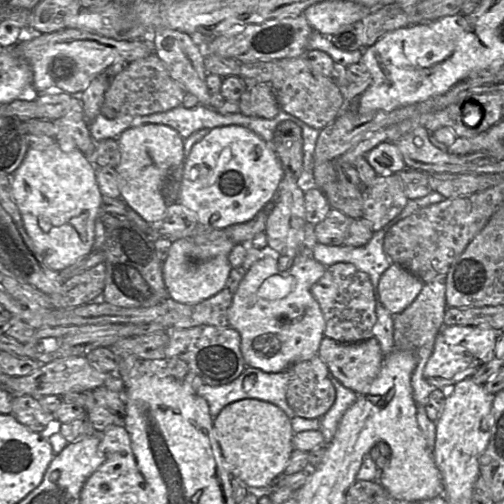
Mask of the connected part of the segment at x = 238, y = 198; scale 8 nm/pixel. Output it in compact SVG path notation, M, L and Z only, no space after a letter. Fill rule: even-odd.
M242 126L215 127L192 146L184 162L179 203L196 214L198 225L224 229L251 220L272 202L283 176L276 152L260 136ZM213 214L219 214L215 222L210 221Z

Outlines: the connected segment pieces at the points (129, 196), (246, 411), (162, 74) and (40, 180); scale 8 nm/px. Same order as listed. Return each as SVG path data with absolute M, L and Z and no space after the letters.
M145 124L128 128L118 140L120 162L116 168L120 198L148 223L159 223L167 209L165 188L175 168L183 163L184 139L167 125Z
M243 399L222 409L213 420L214 434L227 469L247 488L263 488L284 473L294 451L294 432L289 418L274 404L258 399Z
M155 53L137 59L126 70L116 75L104 93L103 107L111 108L118 115L144 116L166 112L182 105L186 92L171 78Z
M56 141L46 148L30 148L12 176L12 194L27 234L51 270L60 272L94 249L95 221L100 214L103 196L96 181L95 165L78 149L64 152Z

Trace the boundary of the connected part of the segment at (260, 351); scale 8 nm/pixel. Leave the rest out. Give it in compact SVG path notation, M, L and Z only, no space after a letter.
M299 253L287 270L279 270L278 259L265 256L246 271L228 309L228 323L240 335L246 366L278 373L318 355L325 319L310 288L326 268L314 258Z

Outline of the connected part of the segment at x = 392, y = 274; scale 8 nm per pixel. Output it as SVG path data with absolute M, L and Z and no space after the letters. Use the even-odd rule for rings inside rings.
M393 263L381 276L378 292L383 306L392 314L401 313L417 298L424 282Z

